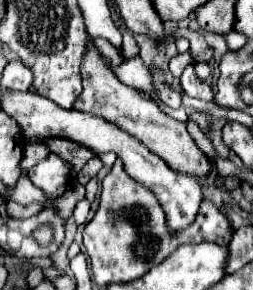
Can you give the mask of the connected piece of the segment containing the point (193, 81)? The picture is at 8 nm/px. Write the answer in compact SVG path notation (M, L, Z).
M195 62L187 64L187 68L181 76L181 88L191 98L199 98L199 100L205 100L205 102L213 100L213 90L201 90L201 80L195 74Z

